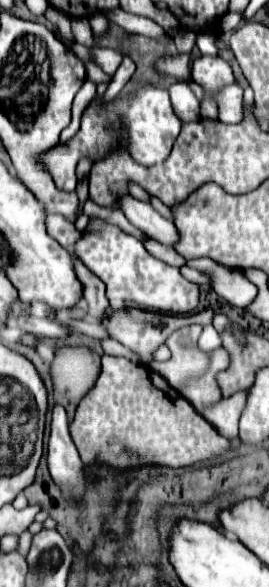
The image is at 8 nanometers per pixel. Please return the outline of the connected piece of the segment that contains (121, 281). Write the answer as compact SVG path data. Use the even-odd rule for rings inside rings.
M90 220L74 254L106 284L106 296L112 308L124 308L128 302L136 302L138 308L152 312L188 314L198 304L198 286L184 280L178 268L156 260L146 252L138 238L128 236L120 228L104 224L102 220Z

